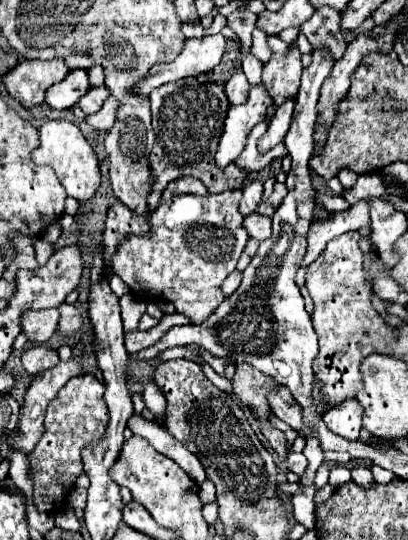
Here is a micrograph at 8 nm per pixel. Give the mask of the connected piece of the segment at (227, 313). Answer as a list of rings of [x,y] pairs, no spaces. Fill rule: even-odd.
[[[313,52],[313,64],[303,70],[301,88],[295,102],[295,112],[291,120],[291,128],[285,136],[285,146],[289,156],[293,158],[291,172],[287,176],[287,188],[289,194],[283,200],[283,204],[277,208],[273,216],[273,234],[269,240],[261,242],[255,258],[243,272],[241,286],[235,290],[235,294],[227,296],[213,314],[205,320],[205,324],[187,324],[187,326],[175,326],[171,328],[161,342],[157,342],[151,348],[145,348],[141,352],[133,353],[130,358],[134,360],[151,360],[157,356],[157,352],[173,348],[173,346],[187,346],[187,344],[199,344],[213,356],[233,356],[241,364],[251,364],[257,370],[261,370],[267,376],[273,376],[279,384],[287,386],[301,406],[301,416],[307,426],[315,426],[323,414],[317,412],[315,400],[313,400],[313,360],[317,356],[317,336],[311,326],[311,318],[305,312],[303,296],[299,292],[299,286],[295,284],[295,274],[299,268],[299,262],[307,248],[307,230],[313,220],[313,196],[315,190],[311,186],[309,176],[309,158],[313,154],[313,128],[317,120],[317,100],[323,80],[329,76],[333,68],[333,58],[327,54]]]

